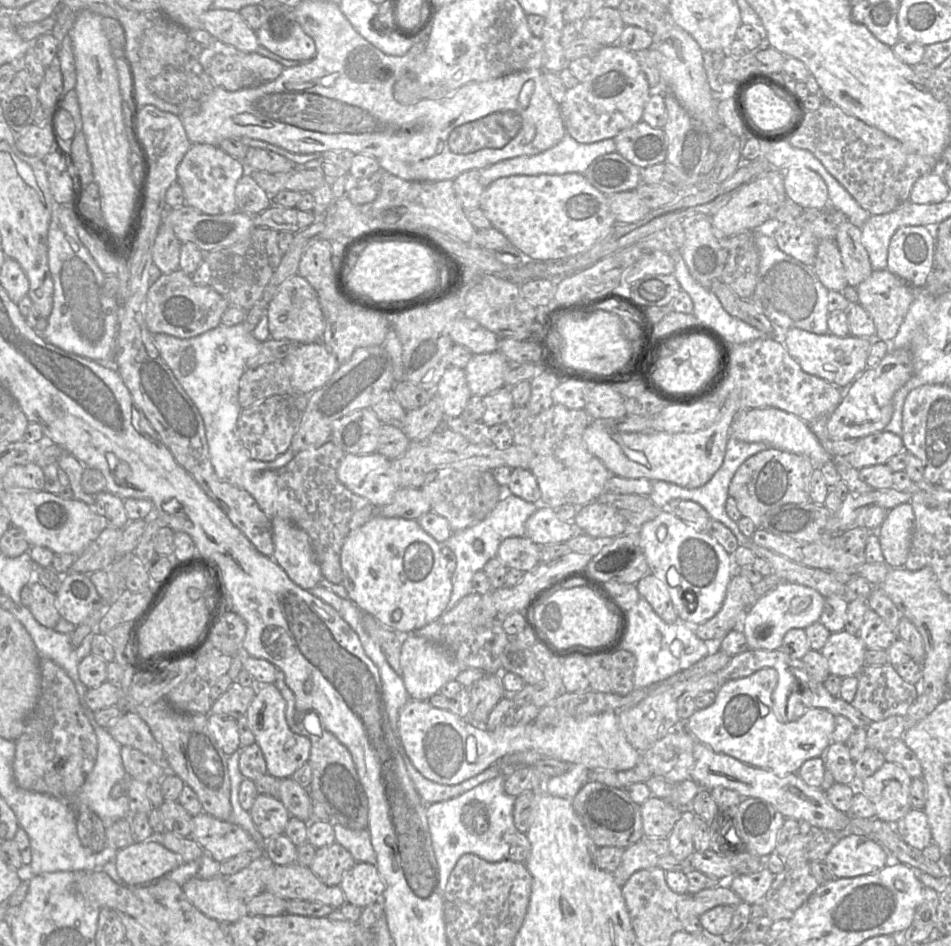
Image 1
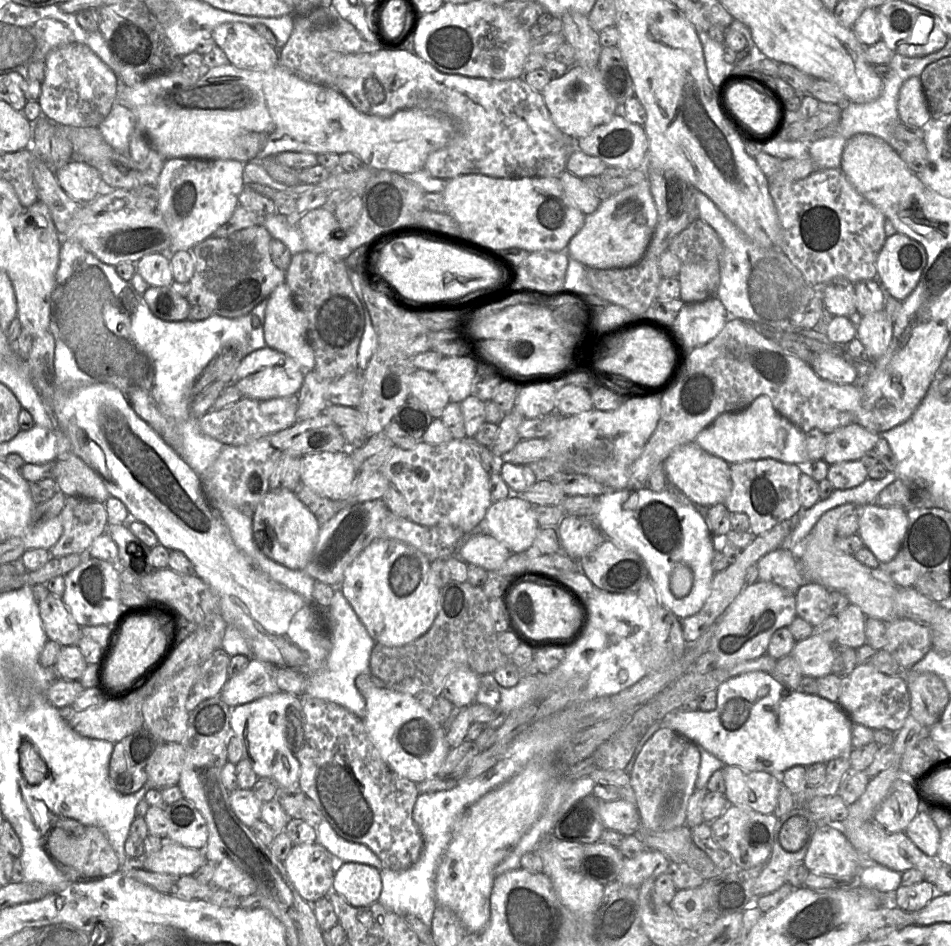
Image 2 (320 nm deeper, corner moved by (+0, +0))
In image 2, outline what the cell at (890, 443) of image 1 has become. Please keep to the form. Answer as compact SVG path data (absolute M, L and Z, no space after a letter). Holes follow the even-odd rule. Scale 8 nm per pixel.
M856 422L836 429L827 434L827 445L823 460L829 465L860 460L860 458L870 450L873 450L881 435L872 432Z

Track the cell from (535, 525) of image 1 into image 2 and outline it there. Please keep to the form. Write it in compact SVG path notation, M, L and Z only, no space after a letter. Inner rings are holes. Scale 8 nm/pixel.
M511 494L492 503L478 529L504 544L511 553L522 553L533 549L540 526L534 505Z

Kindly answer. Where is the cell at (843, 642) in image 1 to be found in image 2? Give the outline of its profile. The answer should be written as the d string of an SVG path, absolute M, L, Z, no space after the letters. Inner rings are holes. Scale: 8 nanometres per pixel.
M819 635L797 641L792 656L797 660L804 676L824 677L832 673L834 663L834 644L830 644Z

